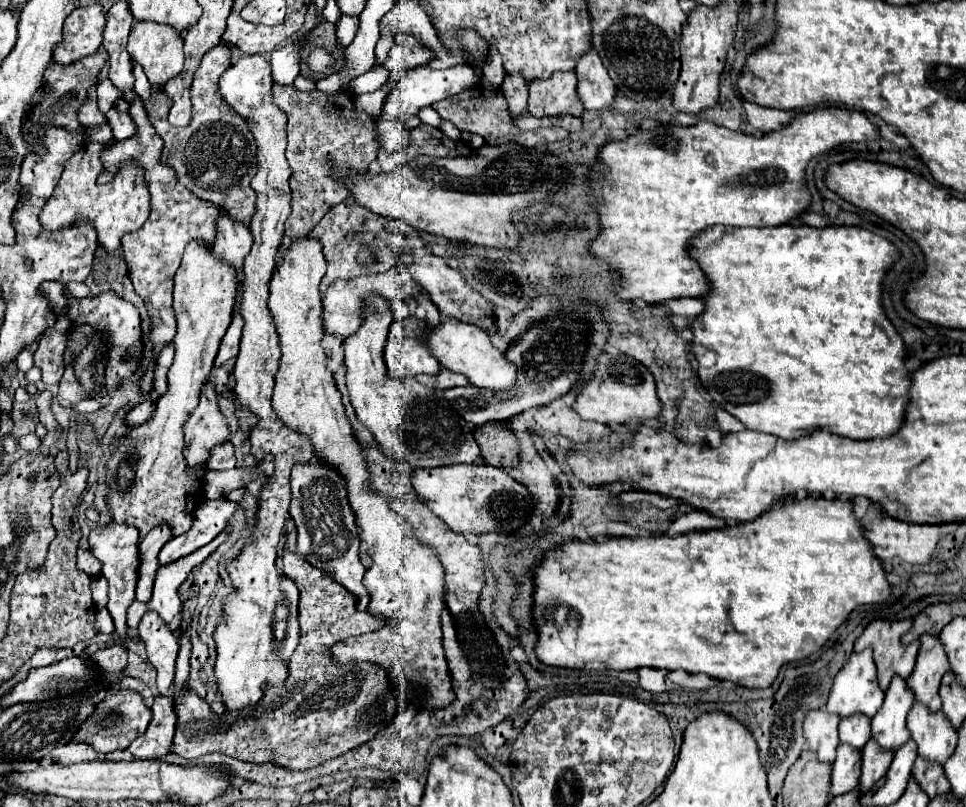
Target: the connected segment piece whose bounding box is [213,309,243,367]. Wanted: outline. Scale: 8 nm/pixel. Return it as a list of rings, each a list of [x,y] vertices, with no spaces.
[[[235,309],[235,315],[233,315],[233,321],[221,341],[221,347],[219,347],[219,353],[215,357],[215,365],[213,367],[221,367],[225,361],[229,361],[231,357],[237,355],[239,351],[239,339],[241,339],[241,327],[243,327],[243,319],[239,315],[239,311]]]

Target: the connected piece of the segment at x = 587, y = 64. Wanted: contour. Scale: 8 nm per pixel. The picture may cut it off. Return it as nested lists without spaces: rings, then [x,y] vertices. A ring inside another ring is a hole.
[[[589,49],[577,59],[575,73],[579,79],[579,99],[583,101],[585,109],[597,111],[611,107],[615,97],[615,85],[595,49]]]

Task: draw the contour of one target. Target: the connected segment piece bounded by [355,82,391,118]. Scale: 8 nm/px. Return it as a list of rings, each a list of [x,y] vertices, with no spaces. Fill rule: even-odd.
[[[386,82],[380,89],[370,93],[364,93],[355,96],[355,109],[365,111],[373,118],[379,117],[384,105],[385,99],[391,88]]]

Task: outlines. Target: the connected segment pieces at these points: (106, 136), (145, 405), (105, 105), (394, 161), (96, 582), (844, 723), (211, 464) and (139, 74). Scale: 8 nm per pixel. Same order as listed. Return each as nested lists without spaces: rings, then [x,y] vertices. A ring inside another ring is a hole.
[[[107,122],[101,127],[87,129],[85,132],[85,138],[91,138],[91,141],[106,142],[112,137],[112,130]]]
[[[145,399],[143,403],[139,403],[127,417],[125,417],[125,425],[131,429],[131,427],[137,427],[141,423],[145,423],[147,419],[151,419],[155,411],[155,403],[151,399]]]
[[[103,83],[103,85],[99,85],[99,87],[97,87],[99,111],[101,111],[101,113],[107,113],[121,95],[123,95],[123,93],[121,93],[117,87],[113,87],[113,83]]]
[[[379,151],[377,157],[379,165],[383,171],[395,171],[395,167],[399,165],[399,153],[387,153],[387,151]]]
[[[105,577],[93,579],[91,591],[93,591],[93,603],[95,603],[95,607],[97,609],[105,607],[107,605],[107,579]]]
[[[851,715],[849,719],[841,719],[839,739],[843,743],[853,745],[855,749],[863,749],[869,737],[871,737],[871,719],[867,719],[867,715]]]
[[[230,441],[216,446],[211,451],[207,468],[216,471],[226,471],[236,467],[237,459],[234,446]]]
[[[131,59],[131,65],[133,65],[133,77],[135,77],[135,85],[133,85],[133,89],[135,89],[135,93],[141,97],[141,99],[145,99],[147,95],[149,95],[149,83],[147,83],[147,77],[143,75],[143,69],[139,67],[139,63],[135,63],[135,59]]]

